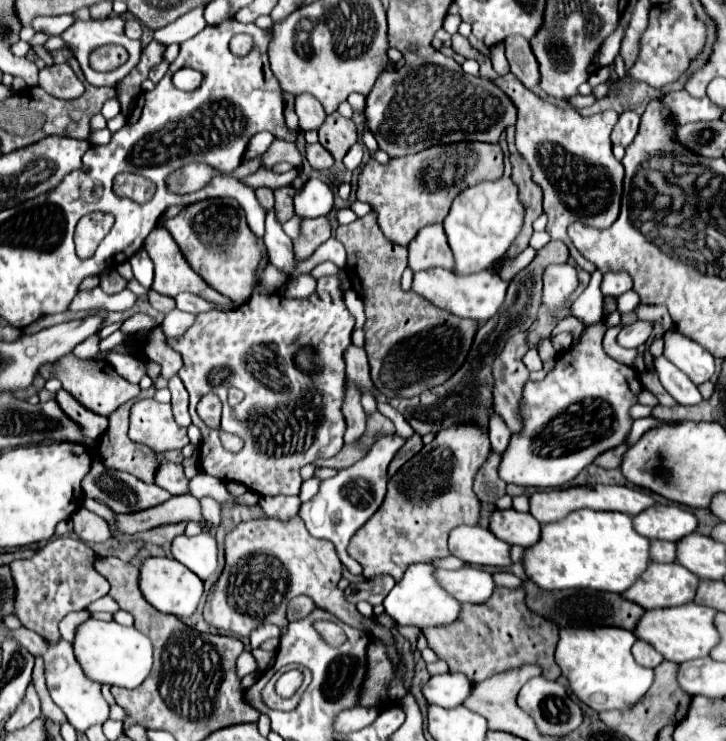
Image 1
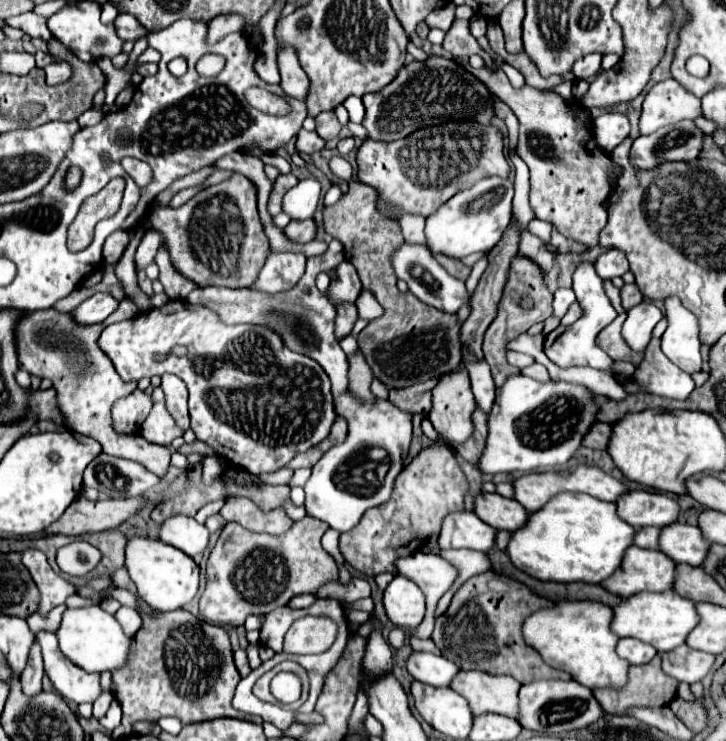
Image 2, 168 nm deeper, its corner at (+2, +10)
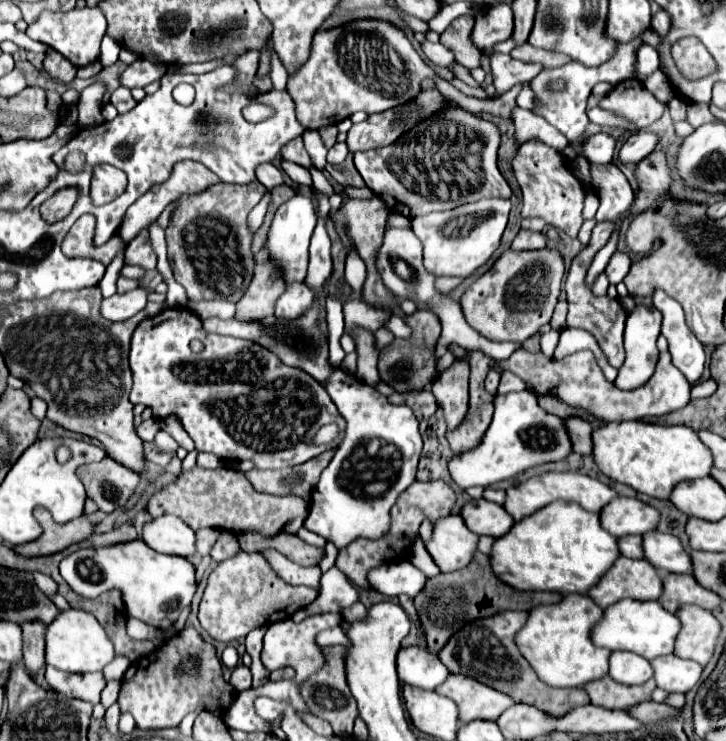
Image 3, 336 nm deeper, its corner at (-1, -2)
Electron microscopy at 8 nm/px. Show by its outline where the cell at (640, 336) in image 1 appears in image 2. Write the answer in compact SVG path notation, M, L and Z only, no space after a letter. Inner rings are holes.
M650 300L630 308L628 318L622 326L622 338L632 350L642 352L648 346L652 338L652 328L658 324L660 318L662 318L662 312Z

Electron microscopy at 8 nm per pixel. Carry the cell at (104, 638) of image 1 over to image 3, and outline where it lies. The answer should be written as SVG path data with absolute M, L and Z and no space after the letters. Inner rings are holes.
M69 608L59 612L59 616L45 628L45 662L53 664L63 672L95 672L103 670L115 658L113 644L109 642L101 624L93 618L93 614L77 608Z

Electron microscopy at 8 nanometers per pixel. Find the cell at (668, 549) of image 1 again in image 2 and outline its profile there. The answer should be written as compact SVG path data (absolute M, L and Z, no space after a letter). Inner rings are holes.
M640 528L634 536L634 544L638 548L656 550L658 548L658 536L660 536L660 528Z

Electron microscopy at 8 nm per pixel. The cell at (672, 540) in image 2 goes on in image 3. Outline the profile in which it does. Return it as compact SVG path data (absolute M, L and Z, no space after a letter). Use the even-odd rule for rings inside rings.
M659 530L647 532L643 536L645 540L645 560L653 564L661 572L675 572L675 574L687 574L691 572L691 558L683 550L679 538L673 534L663 534Z

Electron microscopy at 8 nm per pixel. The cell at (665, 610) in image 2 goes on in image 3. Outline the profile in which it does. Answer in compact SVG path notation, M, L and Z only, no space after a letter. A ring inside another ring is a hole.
M619 600L605 610L601 624L593 630L593 642L601 648L611 650L629 650L647 660L665 656L673 652L675 636L681 628L681 622L675 614L667 612L657 600L655 602L639 602L639 600Z

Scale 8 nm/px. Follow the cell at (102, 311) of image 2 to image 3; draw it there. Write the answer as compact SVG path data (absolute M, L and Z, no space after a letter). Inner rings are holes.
M137 286L135 290L125 292L125 294L113 294L111 298L103 300L101 314L103 318L113 320L113 322L127 320L145 308L147 296L149 296L149 290L145 286Z

